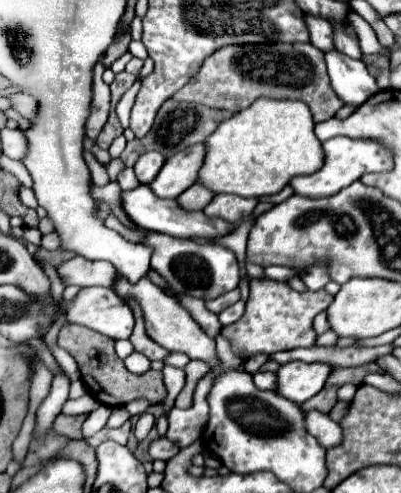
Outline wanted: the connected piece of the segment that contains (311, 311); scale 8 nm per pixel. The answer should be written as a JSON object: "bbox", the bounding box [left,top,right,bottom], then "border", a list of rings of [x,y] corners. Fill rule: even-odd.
{"bbox":[222,279,332,361],"border":[[[252,279],[250,281],[250,299],[246,303],[246,313],[232,325],[222,327],[222,337],[232,345],[236,357],[248,361],[258,353],[276,353],[296,347],[314,347],[316,331],[312,327],[314,317],[332,303],[332,295],[324,289],[298,293],[288,283],[278,283],[272,279]]]}

